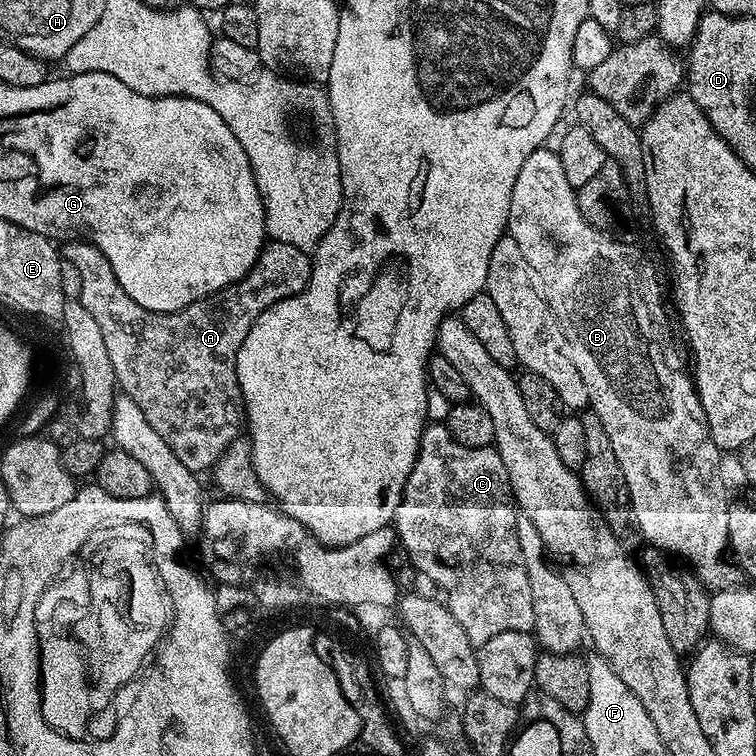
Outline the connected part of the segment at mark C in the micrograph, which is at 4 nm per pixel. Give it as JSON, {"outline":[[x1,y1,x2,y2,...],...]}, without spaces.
{"outline":[[429,423,420,439,420,449,404,487,394,527,399,543,408,551,411,567,425,572,435,587,445,587,450,594,447,606,454,618,458,618,462,630,466,630,466,638,470,638,473,646,490,642,490,638,506,634,506,630,532,632,534,629,534,602,530,598,524,556,518,546,517,515,506,466,495,447,464,446,450,434,447,423]]}

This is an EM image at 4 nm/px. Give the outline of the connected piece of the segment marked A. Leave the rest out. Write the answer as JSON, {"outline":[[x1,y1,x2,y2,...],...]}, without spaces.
{"outline":[[76,238,71,242,65,243,62,248,62,256,63,259,69,260,79,270,79,273,82,274,80,305,86,310,90,310,90,315,94,317,102,330,102,342,106,342,106,354,110,354,110,366,114,366,114,374,116,375,119,391,123,395,130,397,134,402,138,402,138,410,142,410,142,414,146,414,146,422,150,422,150,426,154,426,154,430,158,430,158,434,162,434,162,442,166,442,166,446,170,446,170,450,174,450,174,454,178,454,178,462,182,462,182,466,186,466,197,474,207,473,215,465,217,458,238,438,234,434,232,422,226,420,226,394,230,390,230,380,232,380,234,374,216,374,216,370,220,370,220,366,236,364,236,352,242,346,250,326,262,312,286,298,297,296,306,287,312,277,311,255,305,249,298,246,290,246,290,242,272,240,265,243,259,258,254,262,254,266,239,282,226,286,221,292,216,292,213,296,207,296,206,299,194,302,177,312,151,312,142,306,138,306,138,302,134,302,134,298,130,298,130,294,126,294,126,290,122,290,118,278,114,278,114,270,110,270,110,262,106,262,102,250,98,250,96,245,88,243,87,239]]}

